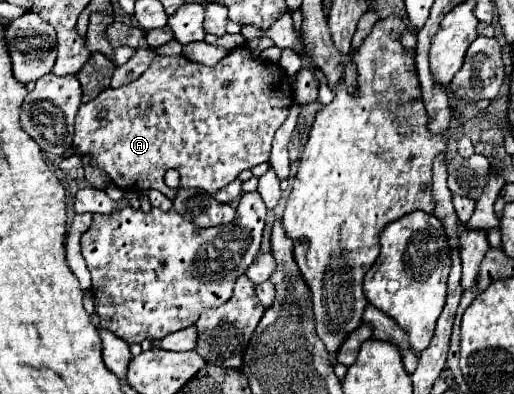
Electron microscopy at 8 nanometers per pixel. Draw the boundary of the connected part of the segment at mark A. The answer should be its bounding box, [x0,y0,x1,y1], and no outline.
[72,45,292,199]

